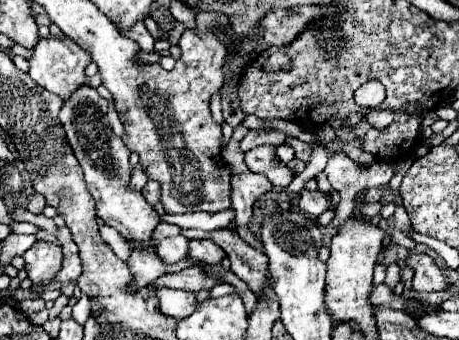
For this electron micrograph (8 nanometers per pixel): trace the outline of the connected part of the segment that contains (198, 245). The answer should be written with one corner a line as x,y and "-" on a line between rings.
193,239
193,241
189,241
187,257
203,261
203,263
217,265
225,257
225,251
217,243
213,243
211,239

